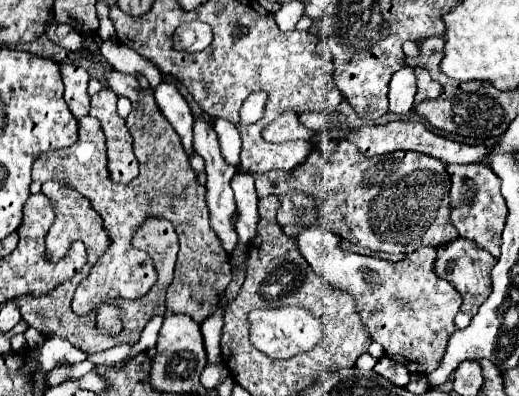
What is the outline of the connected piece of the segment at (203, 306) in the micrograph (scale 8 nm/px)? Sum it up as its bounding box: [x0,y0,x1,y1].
[32,70,232,324]

